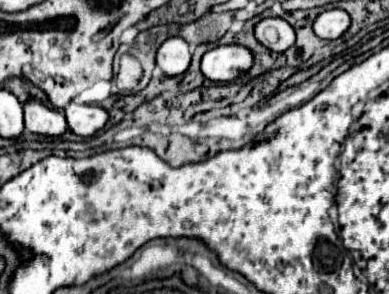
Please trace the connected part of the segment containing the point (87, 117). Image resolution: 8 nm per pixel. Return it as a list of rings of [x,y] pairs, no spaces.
[[[77,102],[65,106],[65,116],[69,130],[73,130],[77,136],[83,138],[95,136],[99,130],[103,130],[103,126],[109,120],[109,112],[105,108],[93,104],[77,104]]]

